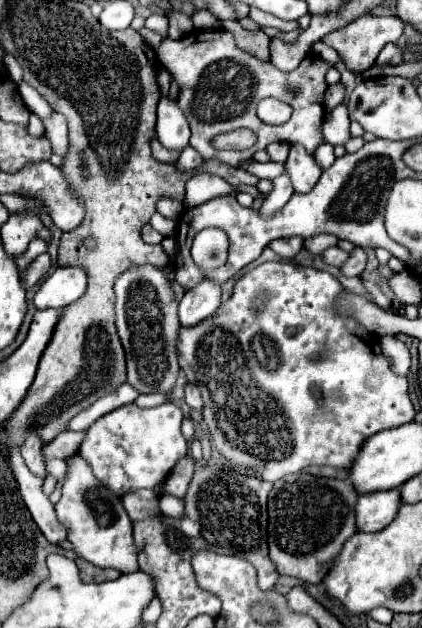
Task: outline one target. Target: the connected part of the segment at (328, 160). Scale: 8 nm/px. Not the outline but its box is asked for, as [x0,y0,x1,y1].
[314,142,336,170]

